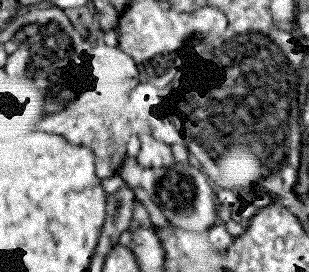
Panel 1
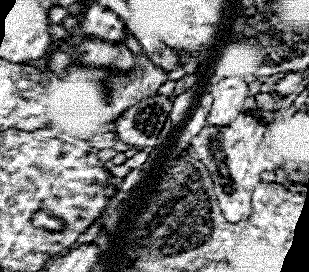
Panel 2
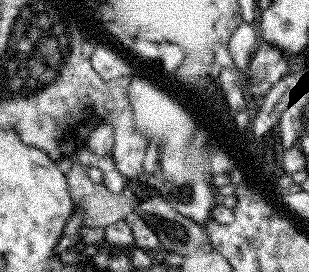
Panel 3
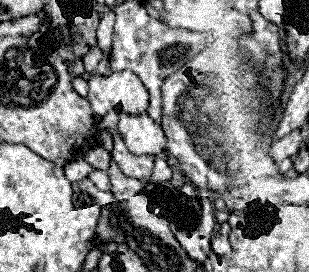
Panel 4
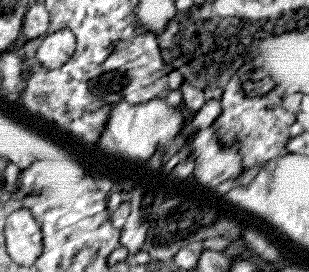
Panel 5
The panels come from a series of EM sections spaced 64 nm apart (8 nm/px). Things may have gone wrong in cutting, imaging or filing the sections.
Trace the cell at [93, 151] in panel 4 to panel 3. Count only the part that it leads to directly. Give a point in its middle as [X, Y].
[101, 140]

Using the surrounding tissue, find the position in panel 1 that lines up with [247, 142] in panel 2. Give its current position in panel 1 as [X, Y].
[142, 35]

